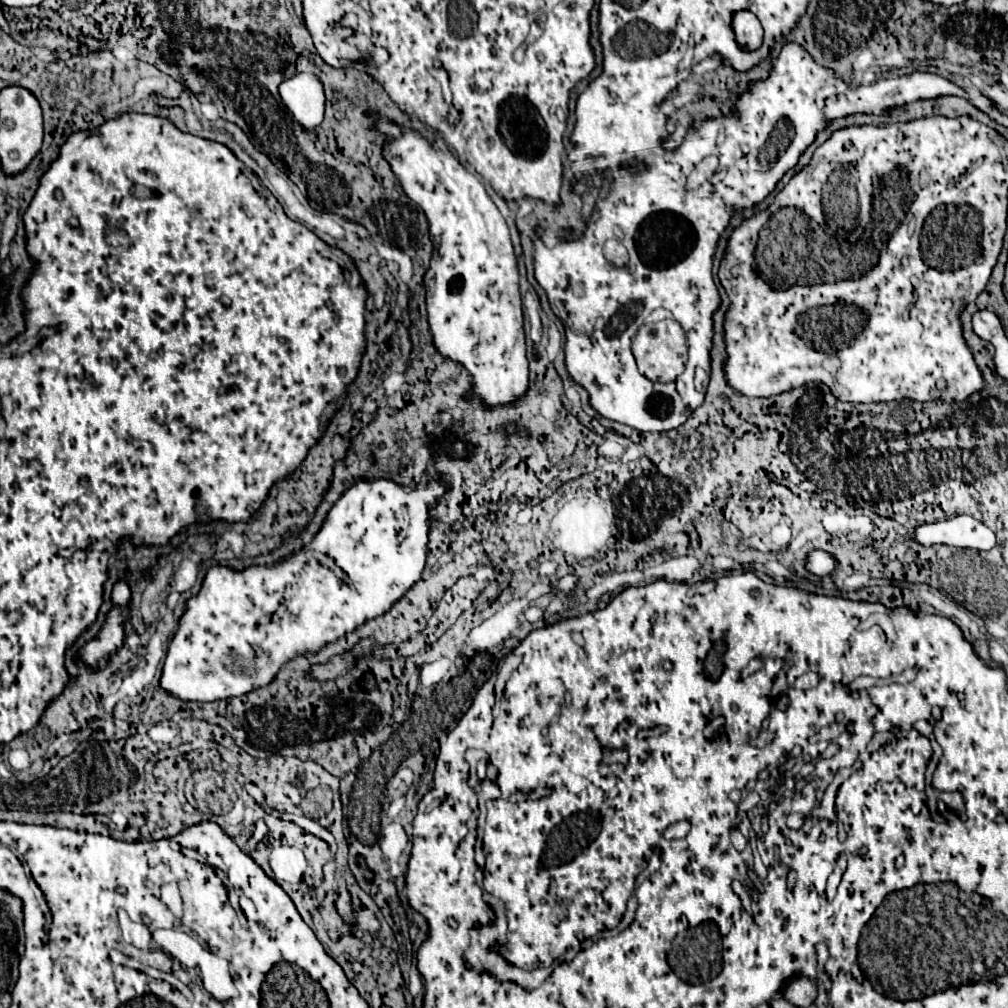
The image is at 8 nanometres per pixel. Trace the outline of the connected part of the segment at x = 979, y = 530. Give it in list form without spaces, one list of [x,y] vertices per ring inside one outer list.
[[[958,515],[946,521],[922,523],[914,527],[914,541],[926,547],[940,543],[976,551],[990,551],[996,545],[994,533],[982,521],[970,515]]]

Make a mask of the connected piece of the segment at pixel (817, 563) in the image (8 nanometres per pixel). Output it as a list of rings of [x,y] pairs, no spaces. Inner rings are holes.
[[[814,549],[806,557],[806,571],[816,577],[828,577],[838,569],[838,561],[824,549]]]

